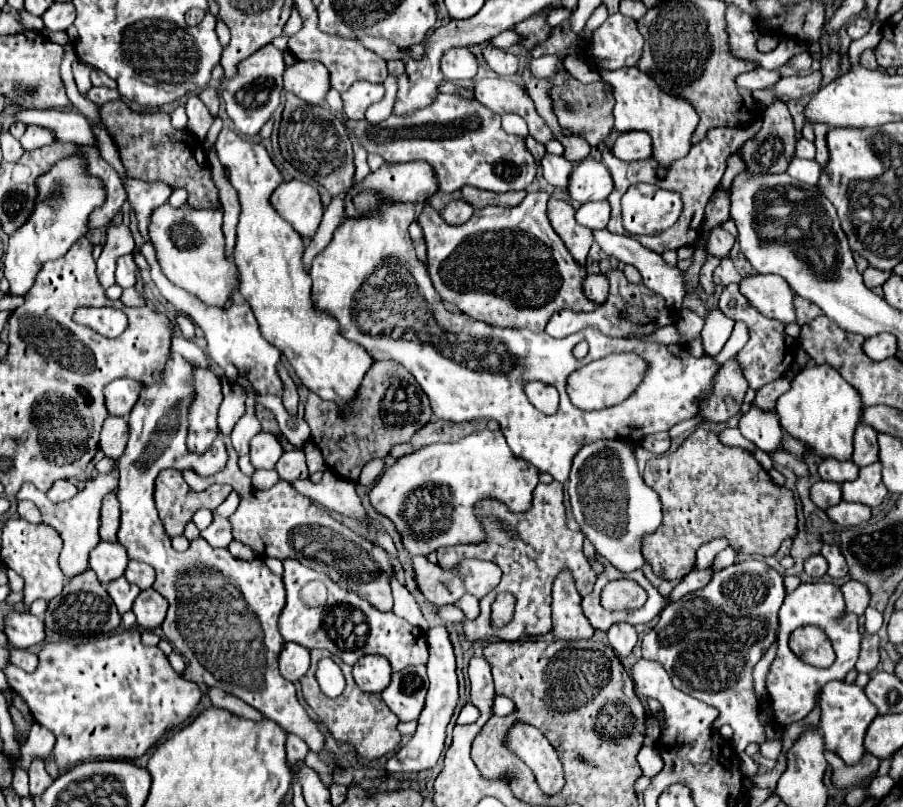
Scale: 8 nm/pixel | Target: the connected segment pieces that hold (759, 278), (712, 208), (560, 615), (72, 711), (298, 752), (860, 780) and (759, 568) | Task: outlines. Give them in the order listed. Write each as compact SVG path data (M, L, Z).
M748 275L740 281L742 295L748 297L750 305L758 309L764 317L776 319L780 323L794 321L792 297L794 291L778 275Z
M718 191L706 205L706 211L704 211L704 231L710 231L714 225L718 223L724 223L730 219L730 213L728 213L728 191Z
M564 569L554 579L554 601L552 601L552 619L554 629L552 635L562 641L574 639L590 639L594 635L594 627L582 613L582 597L574 585L572 573Z
M134 629L104 633L100 638L90 637L81 644L71 639L44 643L38 659L40 663L34 673L26 673L14 665L6 665L4 673L12 691L16 691L28 703L36 723L56 735L56 747L52 755L62 771L68 771L74 765L90 759L142 757L166 731L186 723L202 697L200 687L196 683L184 681L182 675L170 667L168 659L158 647L144 647L140 643L140 631Z
M288 733L286 735L286 753L288 753L290 763L298 763L298 761L304 761L308 749L300 737L294 737L292 733Z
M826 751L826 761L830 765L830 771L832 771L832 787L836 791L846 791L850 787L856 787L856 785L866 785L878 771L878 765L880 761L876 757L872 757L870 753L864 753L862 761L856 763L856 765L846 765L838 755Z
M756 559L740 561L714 573L706 587L666 607L656 627L642 639L642 657L662 663L674 687L720 711L714 729L724 723L734 729L731 742L738 754L750 741L764 743L752 669L776 637L778 609L784 597L778 571Z

